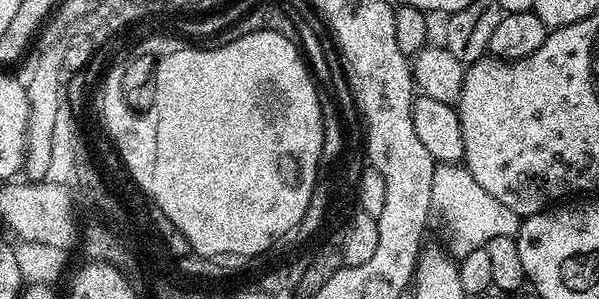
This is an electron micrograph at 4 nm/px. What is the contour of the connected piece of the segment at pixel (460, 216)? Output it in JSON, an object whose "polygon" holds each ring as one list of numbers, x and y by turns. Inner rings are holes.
{"polygon":[[461,163,434,164,431,175,431,203,432,212,441,220,446,229,445,241,448,252,454,258,466,257,471,251,484,249,491,239,499,239,499,235,516,234,519,228,519,219,511,207,503,207,499,199,487,195,479,183,469,174,468,169]]}

